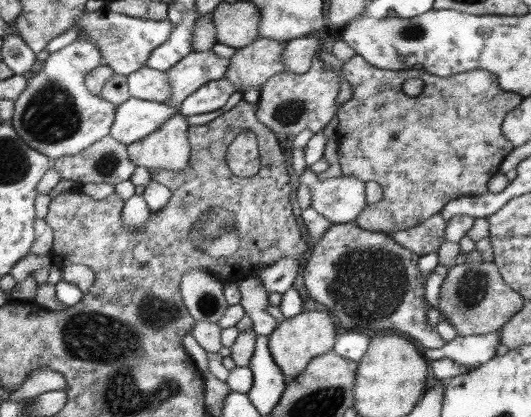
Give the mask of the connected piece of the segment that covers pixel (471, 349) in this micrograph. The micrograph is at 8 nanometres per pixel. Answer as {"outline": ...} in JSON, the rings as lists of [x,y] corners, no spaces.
{"outline":[[[502,330],[483,334],[482,336],[460,336],[444,344],[439,349],[426,349],[424,356],[429,361],[443,358],[451,359],[457,366],[479,369],[496,356],[497,347],[501,344]]]}

